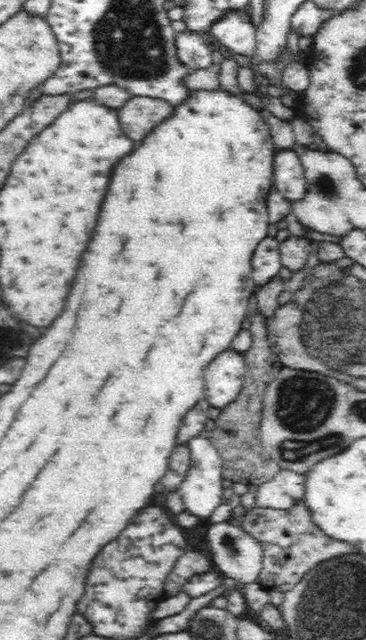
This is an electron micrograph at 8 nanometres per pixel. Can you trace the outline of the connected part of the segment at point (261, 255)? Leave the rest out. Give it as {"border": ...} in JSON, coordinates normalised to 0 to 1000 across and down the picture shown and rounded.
{"border":[[[727,370],[699,386],[686,403],[691,439],[705,447],[732,444],[770,419],[765,380],[746,372]]]}

